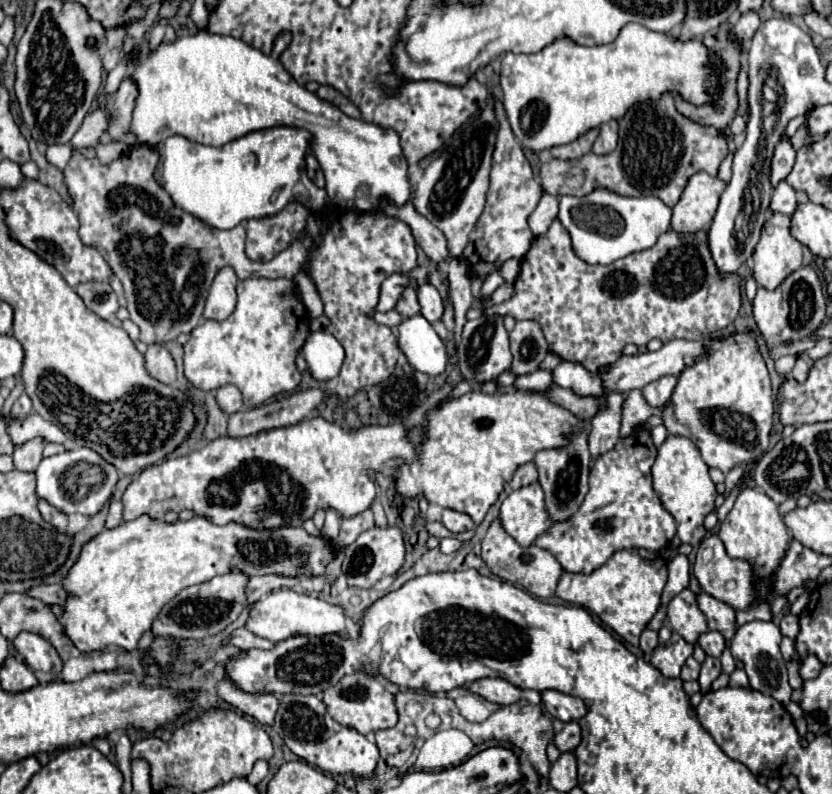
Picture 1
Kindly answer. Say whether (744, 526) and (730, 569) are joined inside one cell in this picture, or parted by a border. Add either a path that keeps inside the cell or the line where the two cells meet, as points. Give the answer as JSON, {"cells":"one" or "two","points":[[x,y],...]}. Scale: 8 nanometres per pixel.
{"cells":"two","points":[[716,531],[720,540],[724,543],[730,558],[747,560],[753,566],[753,575],[755,575],[754,594],[757,595],[757,599]]}

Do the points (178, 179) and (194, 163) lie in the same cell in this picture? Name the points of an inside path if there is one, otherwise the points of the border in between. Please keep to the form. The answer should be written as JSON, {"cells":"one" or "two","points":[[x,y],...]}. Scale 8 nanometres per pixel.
{"cells":"one","points":[[183,168]]}

